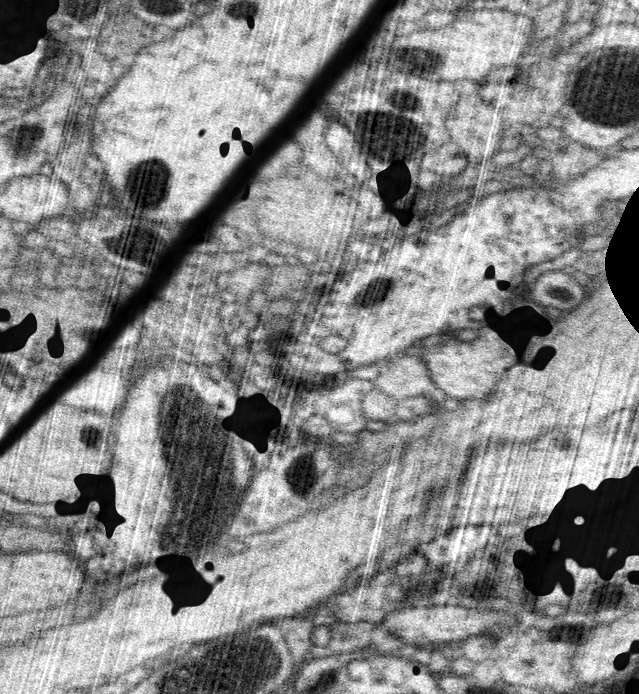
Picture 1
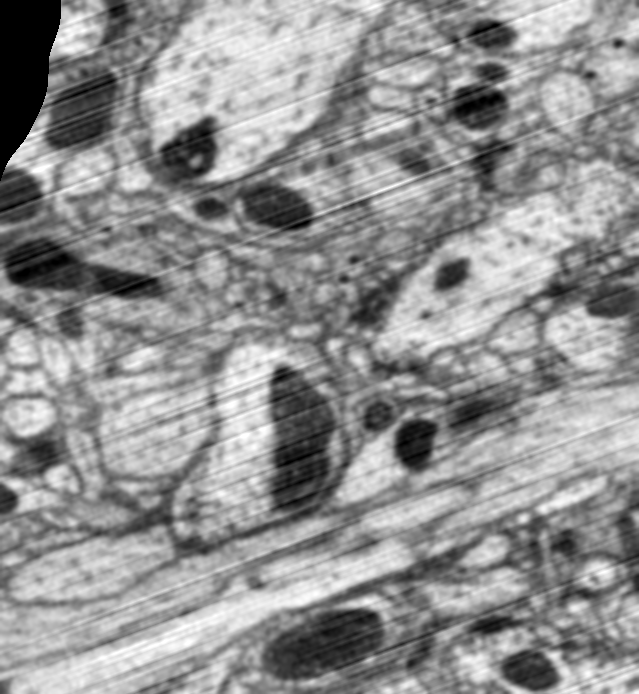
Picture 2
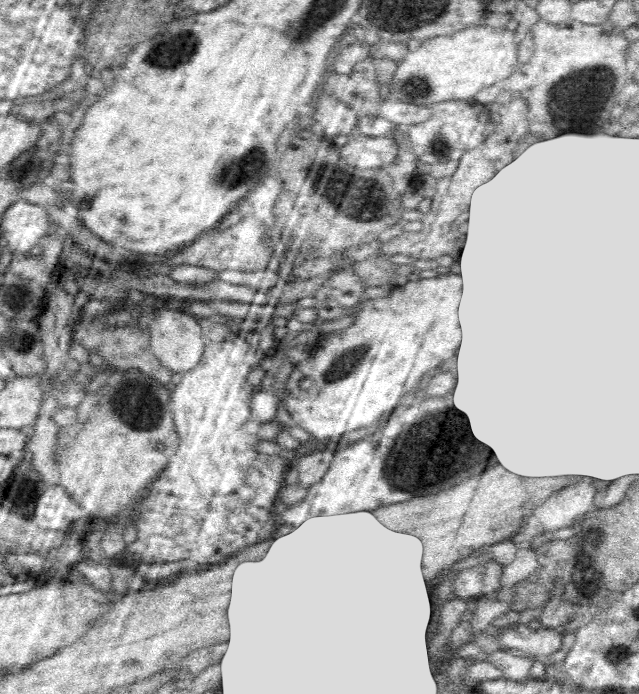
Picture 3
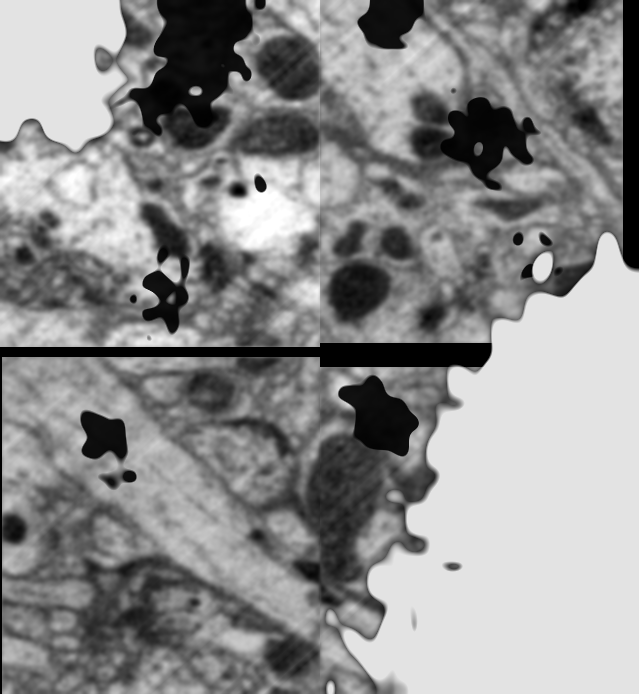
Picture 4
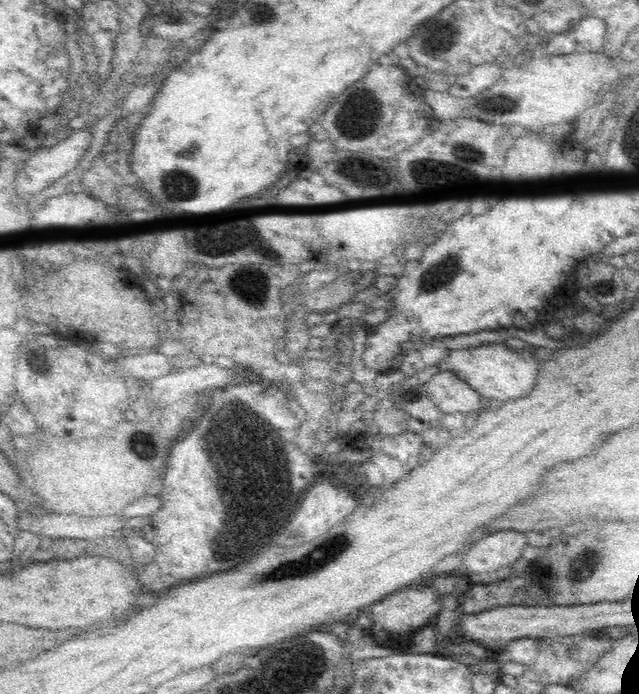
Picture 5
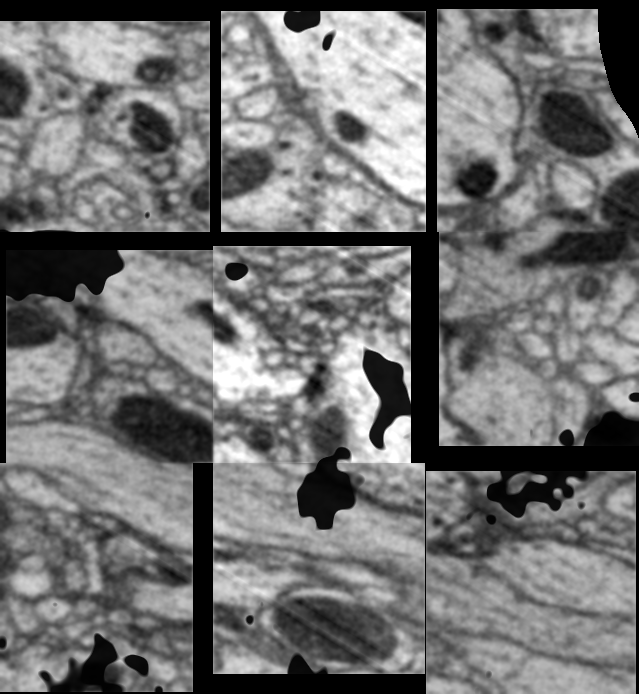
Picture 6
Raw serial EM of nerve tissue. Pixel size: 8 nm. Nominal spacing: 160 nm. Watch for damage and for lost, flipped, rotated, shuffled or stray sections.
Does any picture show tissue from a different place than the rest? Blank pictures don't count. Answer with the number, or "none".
none

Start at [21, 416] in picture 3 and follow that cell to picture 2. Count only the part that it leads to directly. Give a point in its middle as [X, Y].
[19, 382]

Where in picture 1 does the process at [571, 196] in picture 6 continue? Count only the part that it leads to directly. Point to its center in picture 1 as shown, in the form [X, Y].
[31, 199]

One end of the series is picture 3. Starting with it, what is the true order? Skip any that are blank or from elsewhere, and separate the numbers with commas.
3, 6, 2, 1, 5, 4

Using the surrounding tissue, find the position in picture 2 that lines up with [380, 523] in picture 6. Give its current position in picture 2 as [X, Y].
[265, 543]

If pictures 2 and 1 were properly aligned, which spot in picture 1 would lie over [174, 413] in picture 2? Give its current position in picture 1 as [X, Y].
[68, 427]

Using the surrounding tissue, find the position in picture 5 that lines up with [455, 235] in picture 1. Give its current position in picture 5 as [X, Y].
[498, 222]

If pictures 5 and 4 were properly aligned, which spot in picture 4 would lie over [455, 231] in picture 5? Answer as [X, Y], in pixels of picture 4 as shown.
[174, 218]

